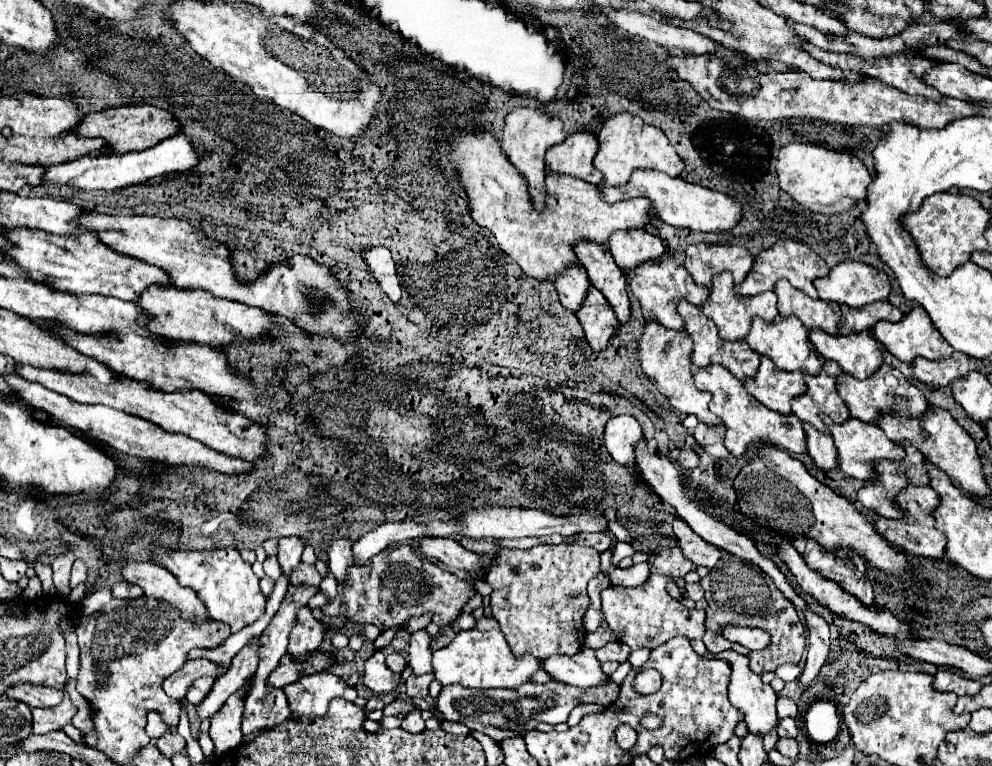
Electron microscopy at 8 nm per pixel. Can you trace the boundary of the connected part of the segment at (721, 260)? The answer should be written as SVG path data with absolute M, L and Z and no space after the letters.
M691 245L685 251L685 269L695 283L709 287L713 275L729 271L739 287L753 267L751 253L741 245Z

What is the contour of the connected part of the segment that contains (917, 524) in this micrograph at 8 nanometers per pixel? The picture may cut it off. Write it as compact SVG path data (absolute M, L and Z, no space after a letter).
M909 485L905 491L901 491L897 495L897 503L907 511L907 517L905 519L881 519L881 517L877 517L875 525L883 533L883 537L911 555L929 557L929 559L943 559L947 541L945 541L943 533L935 529L935 519L933 519L933 511L935 511L935 507L939 507L939 495L931 487Z

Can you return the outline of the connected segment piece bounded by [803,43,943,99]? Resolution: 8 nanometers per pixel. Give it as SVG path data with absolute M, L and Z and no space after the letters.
M805 43L803 49L807 49L817 61L825 63L825 65L831 65L831 67L839 67L839 69L853 69L853 71L861 71L873 79L879 79L899 91L905 91L909 95L923 95L927 99L943 99L943 95L939 91L935 91L933 87L929 87L925 83L925 75L931 67L937 67L941 65L941 61L935 61L935 59L927 59L927 57L921 57L921 55L899 55L899 57L891 57L891 59L859 59L859 57L853 57L853 55L843 55L843 53L829 53L829 51L823 51L811 43Z

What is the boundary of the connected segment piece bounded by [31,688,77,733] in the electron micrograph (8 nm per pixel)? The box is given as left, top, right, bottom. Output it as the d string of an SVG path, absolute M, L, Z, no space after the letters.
M65 691L64 700L61 705L53 707L53 709L33 709L33 733L49 733L55 729L63 729L65 725L72 722L73 717L77 713L69 695Z

